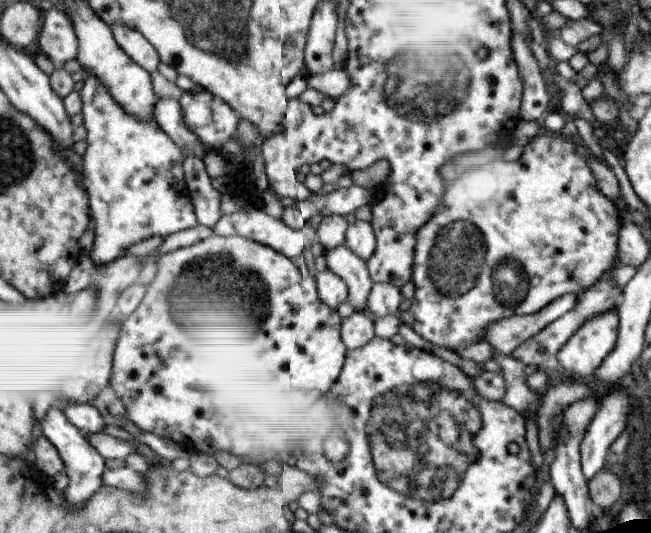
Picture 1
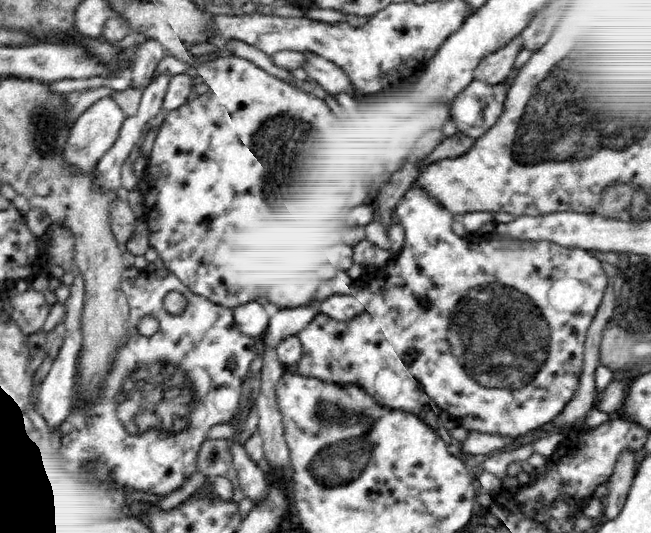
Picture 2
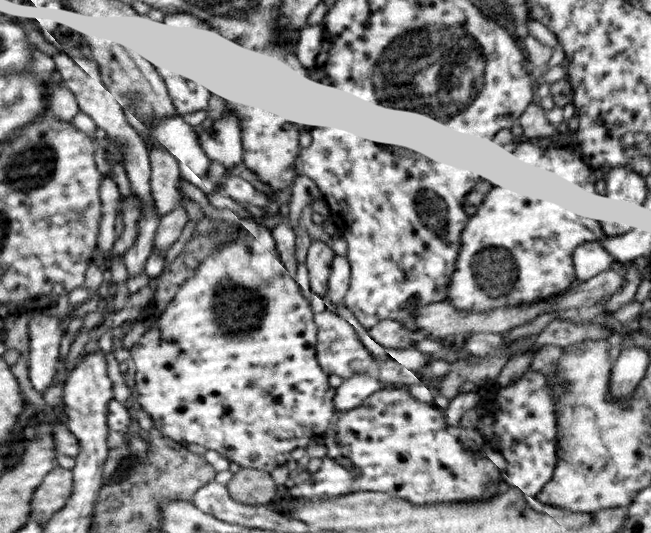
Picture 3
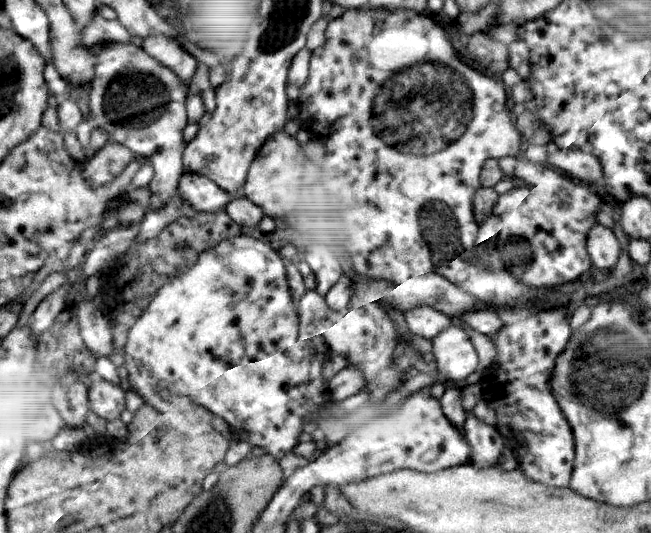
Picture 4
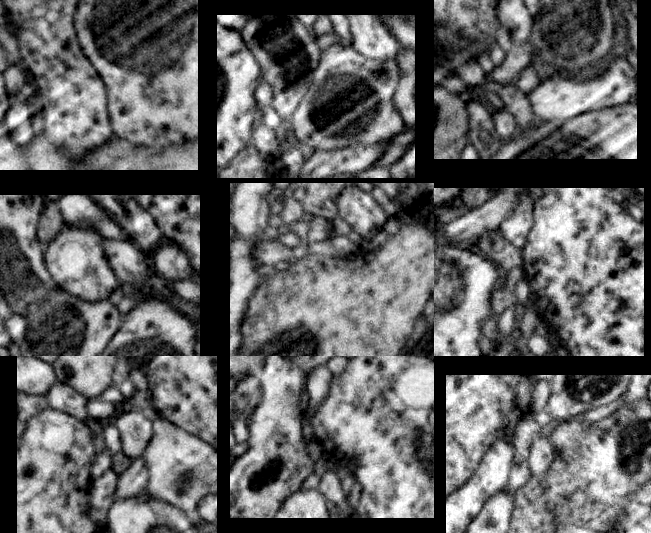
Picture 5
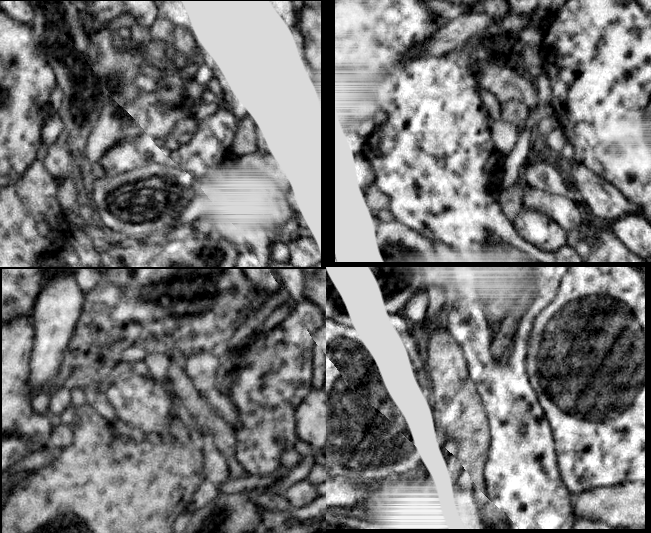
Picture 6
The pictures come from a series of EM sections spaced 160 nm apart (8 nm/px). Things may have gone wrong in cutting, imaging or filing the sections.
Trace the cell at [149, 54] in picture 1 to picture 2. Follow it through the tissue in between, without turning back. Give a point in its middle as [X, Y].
[534, 38]

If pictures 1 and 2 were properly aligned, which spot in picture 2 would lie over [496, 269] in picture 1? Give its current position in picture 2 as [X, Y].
[337, 451]

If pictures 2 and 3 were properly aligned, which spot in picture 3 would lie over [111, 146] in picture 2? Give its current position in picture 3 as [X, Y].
[173, 484]

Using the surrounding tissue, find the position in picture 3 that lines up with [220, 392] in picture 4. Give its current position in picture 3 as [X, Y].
[213, 419]

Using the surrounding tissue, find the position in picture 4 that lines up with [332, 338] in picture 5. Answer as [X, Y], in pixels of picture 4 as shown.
[114, 502]

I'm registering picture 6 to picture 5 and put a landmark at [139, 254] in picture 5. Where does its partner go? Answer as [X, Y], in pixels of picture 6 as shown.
[597, 217]

